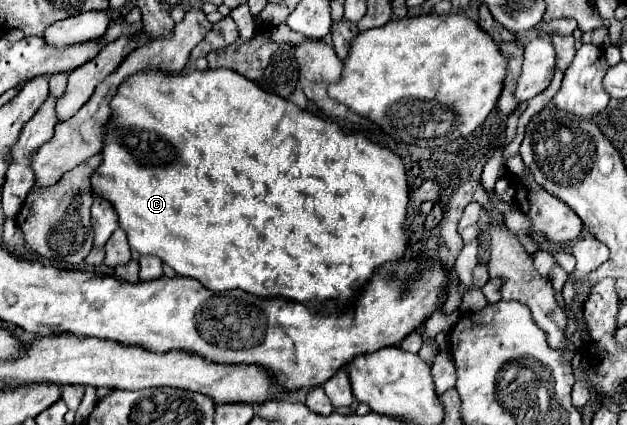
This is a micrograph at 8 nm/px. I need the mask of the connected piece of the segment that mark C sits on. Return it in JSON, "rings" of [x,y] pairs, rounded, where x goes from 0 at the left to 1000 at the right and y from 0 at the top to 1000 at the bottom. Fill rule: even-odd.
{"rings":[[[365,160],[301,165],[282,179],[263,179],[263,169],[219,169],[219,179],[209,179],[199,198],[193,198],[187,221],[180,226],[177,282],[171,282],[164,315],[164,376],[148,405],[145,442],[148,461],[167,466],[180,480],[190,508],[190,536],[199,541],[209,593],[250,602],[285,649],[314,654],[327,678],[340,687],[384,678],[416,701],[439,692],[474,706],[493,715],[499,729],[509,729],[512,711],[522,706],[537,706],[537,715],[544,720],[582,673],[582,664],[601,631],[608,631],[614,616],[640,612],[646,598],[652,551],[646,551],[643,532],[649,518],[652,452],[640,372],[630,367],[624,353],[592,334],[573,311],[544,301],[534,287],[480,259],[474,245],[455,231],[435,226],[410,207],[410,198],[391,188],[391,179],[378,179],[378,169],[365,169]]]}

